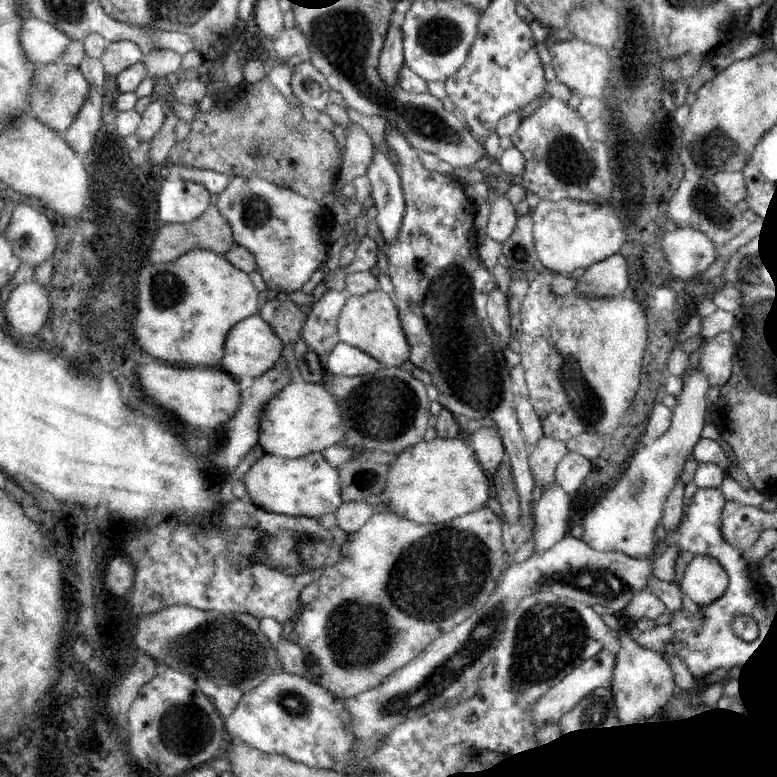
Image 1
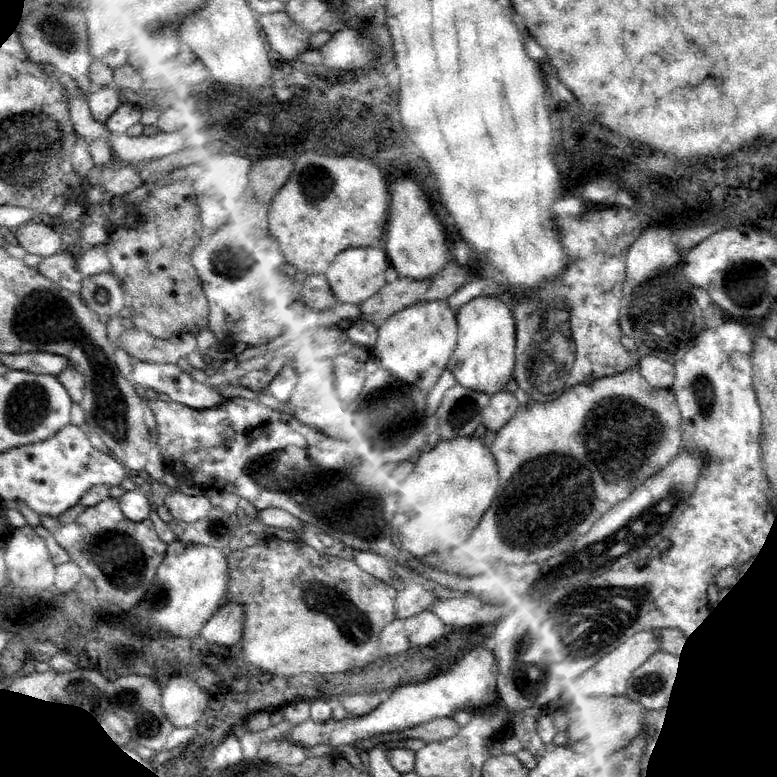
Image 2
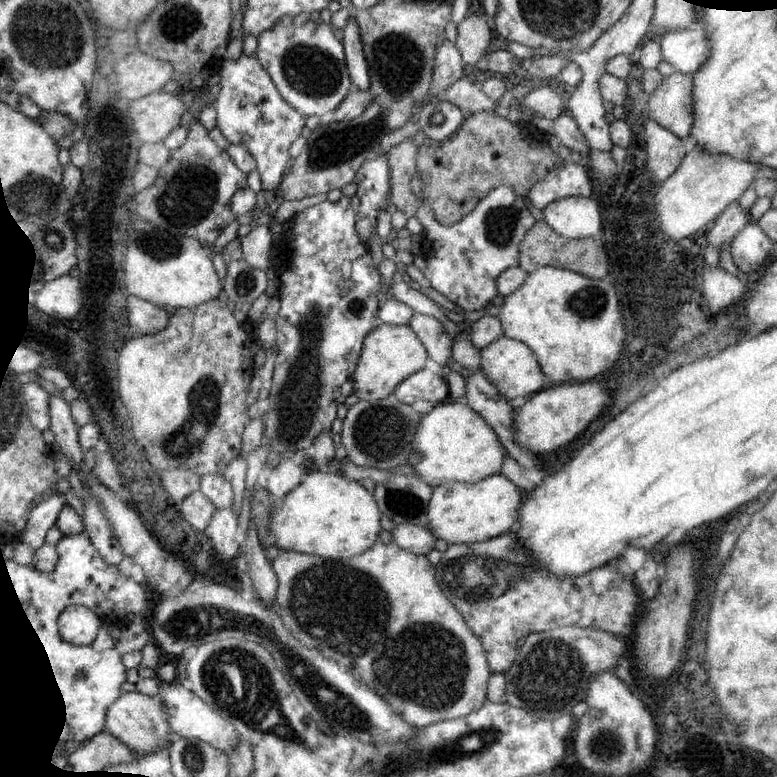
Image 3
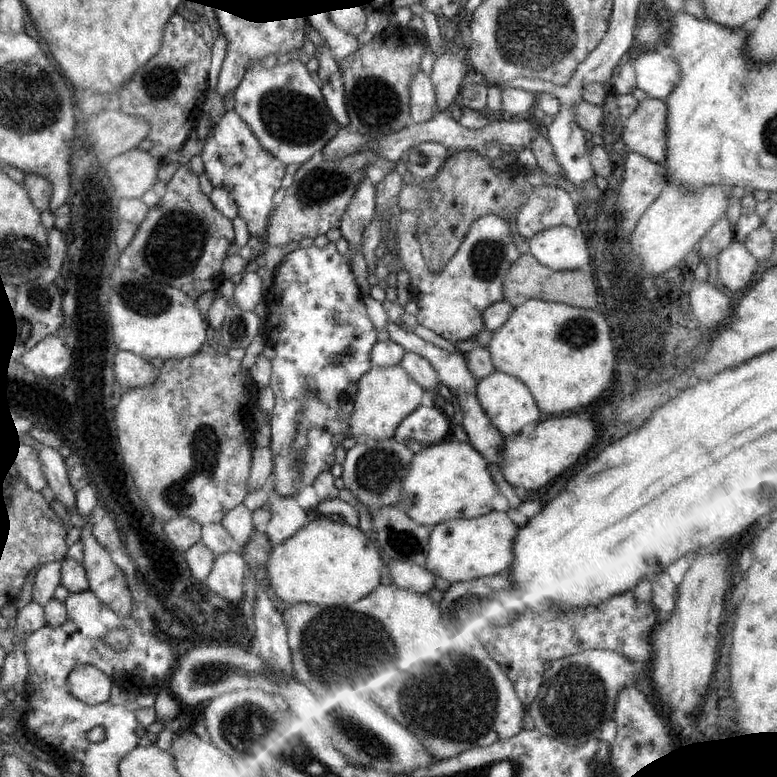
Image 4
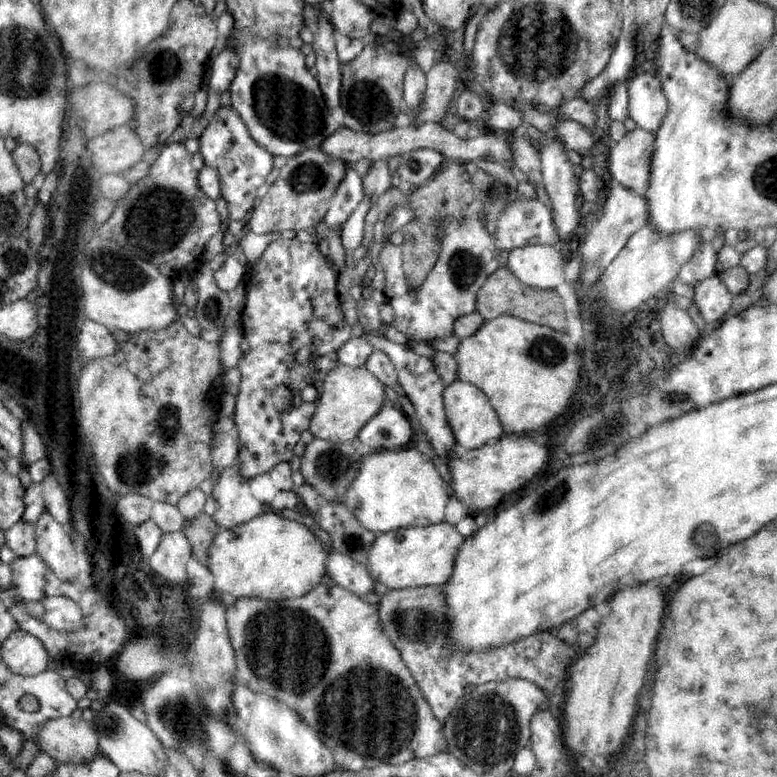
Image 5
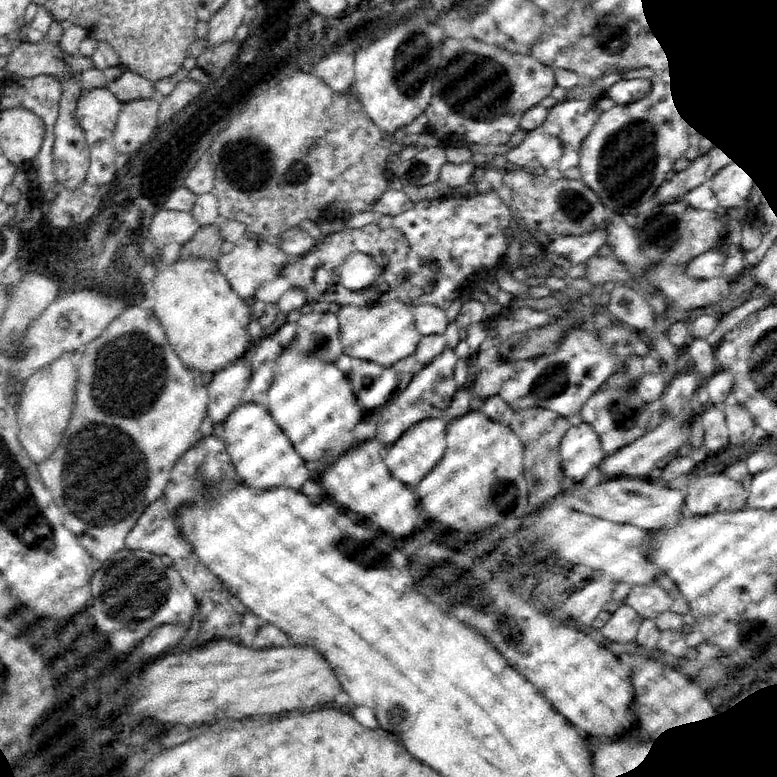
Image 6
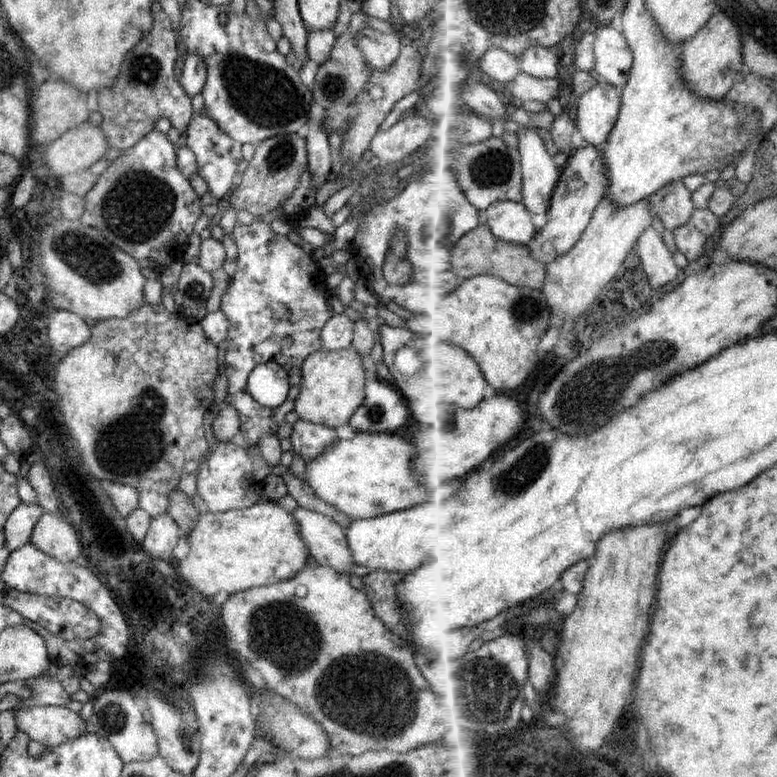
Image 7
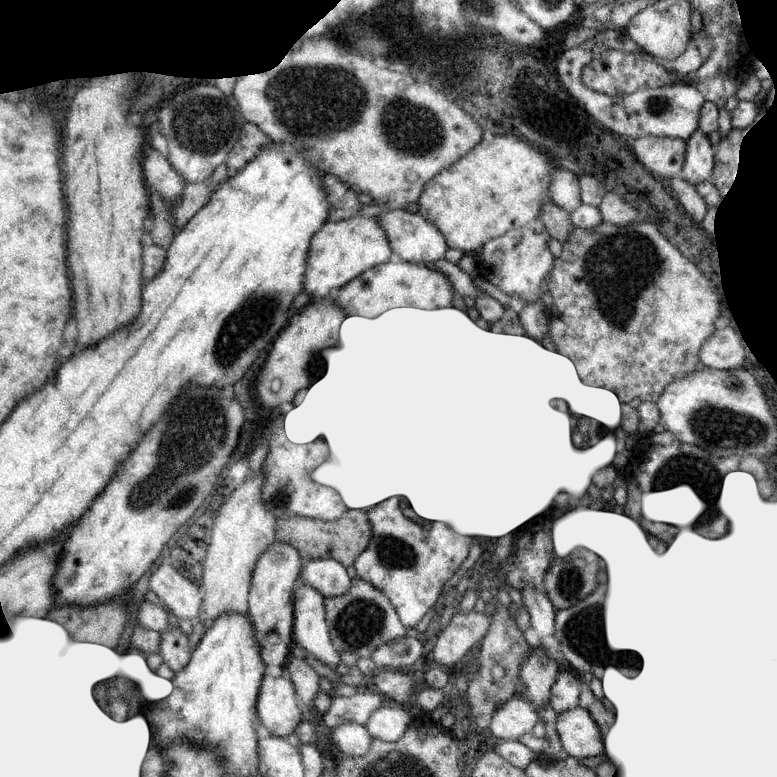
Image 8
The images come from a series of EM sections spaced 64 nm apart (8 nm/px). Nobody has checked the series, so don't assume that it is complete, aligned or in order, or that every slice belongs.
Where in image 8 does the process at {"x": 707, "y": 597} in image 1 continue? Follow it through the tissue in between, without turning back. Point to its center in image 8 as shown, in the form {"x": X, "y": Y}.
{"x": 661, "y": 28}

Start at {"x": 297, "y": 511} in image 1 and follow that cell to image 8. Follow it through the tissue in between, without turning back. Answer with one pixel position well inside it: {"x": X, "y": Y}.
{"x": 340, "y": 250}

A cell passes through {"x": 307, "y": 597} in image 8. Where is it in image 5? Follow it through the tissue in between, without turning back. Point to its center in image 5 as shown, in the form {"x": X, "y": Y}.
{"x": 560, "y": 185}

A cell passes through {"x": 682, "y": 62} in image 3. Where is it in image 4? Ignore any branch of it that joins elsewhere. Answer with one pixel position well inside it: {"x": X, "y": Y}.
{"x": 656, "y": 75}

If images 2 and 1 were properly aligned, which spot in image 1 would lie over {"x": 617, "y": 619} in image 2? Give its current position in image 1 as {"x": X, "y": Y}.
{"x": 540, "y": 669}

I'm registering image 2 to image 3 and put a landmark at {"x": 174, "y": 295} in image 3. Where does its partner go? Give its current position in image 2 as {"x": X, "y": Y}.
{"x": 207, "y": 597}

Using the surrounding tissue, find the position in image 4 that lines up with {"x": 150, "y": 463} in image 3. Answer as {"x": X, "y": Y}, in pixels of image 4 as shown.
{"x": 152, "y": 519}

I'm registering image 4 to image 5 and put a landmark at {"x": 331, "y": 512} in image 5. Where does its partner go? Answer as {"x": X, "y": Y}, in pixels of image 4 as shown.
{"x": 378, "y": 513}

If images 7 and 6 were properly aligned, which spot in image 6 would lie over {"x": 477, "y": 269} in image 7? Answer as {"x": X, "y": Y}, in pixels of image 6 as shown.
{"x": 523, "y": 432}

